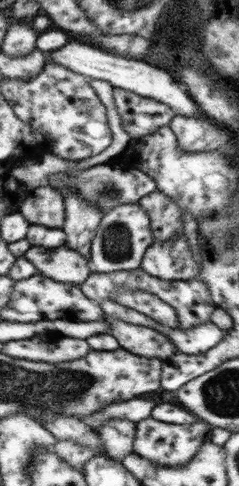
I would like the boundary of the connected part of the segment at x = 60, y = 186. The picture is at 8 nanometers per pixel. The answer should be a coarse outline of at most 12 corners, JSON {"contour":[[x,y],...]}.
{"contour":[[82,170],[50,174],[44,183],[64,199],[64,245],[89,262],[104,212],[68,189]]}

